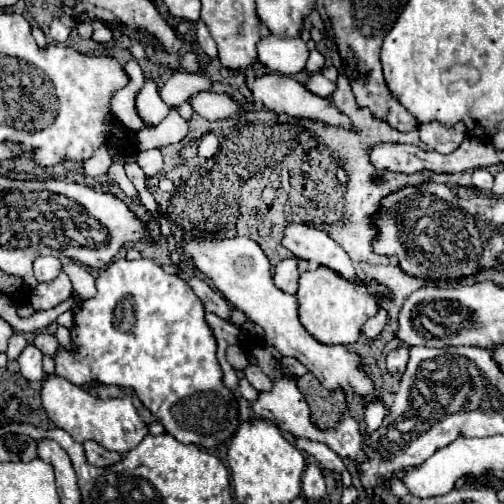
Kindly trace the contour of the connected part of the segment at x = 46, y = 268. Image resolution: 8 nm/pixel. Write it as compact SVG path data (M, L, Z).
M42 256L34 262L34 276L38 282L52 282L62 270L62 262L54 256Z

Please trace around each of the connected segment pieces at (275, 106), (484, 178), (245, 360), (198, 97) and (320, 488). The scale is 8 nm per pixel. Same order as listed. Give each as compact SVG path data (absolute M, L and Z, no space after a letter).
M264 74L264 76L256 78L252 84L252 102L256 104L256 108L266 108L266 110L272 110L276 114L284 112L284 114L290 114L294 118L310 118L310 120L320 120L326 124L350 128L348 116L338 112L326 98L308 92L302 84L298 84L296 80L282 76L282 74Z
M476 168L474 170L472 186L476 186L478 190L484 190L484 192L490 192L492 184L494 184L494 176L490 174L490 170L486 170L486 168Z
M229 347L226 351L226 359L234 369L241 371L250 363L248 356L241 347Z
M198 92L192 96L192 108L206 120L220 120L242 112L242 104L228 94Z
M308 464L304 468L304 476L302 476L302 494L304 498L322 498L326 492L326 486L324 486L324 474L322 474L322 468L318 464Z

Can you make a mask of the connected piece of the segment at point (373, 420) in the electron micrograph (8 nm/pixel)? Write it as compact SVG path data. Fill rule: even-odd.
M376 400L366 402L366 416L364 416L364 420L366 420L366 432L372 434L374 430L378 430L378 426L382 424L386 414L388 414L388 408L384 404L380 404Z

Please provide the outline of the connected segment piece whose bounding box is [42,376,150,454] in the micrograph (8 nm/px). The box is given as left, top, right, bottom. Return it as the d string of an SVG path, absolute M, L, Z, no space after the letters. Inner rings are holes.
M46 376L44 388L42 388L42 404L48 414L48 418L62 430L66 430L76 442L94 440L102 448L110 452L128 452L136 448L148 434L148 426L142 422L142 418L136 412L136 406L132 402L132 396L128 396L128 404L120 404L118 400L102 400L98 396L92 396L84 388L68 382L66 378Z

